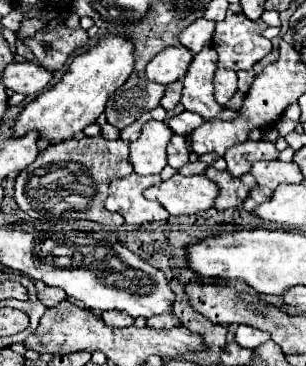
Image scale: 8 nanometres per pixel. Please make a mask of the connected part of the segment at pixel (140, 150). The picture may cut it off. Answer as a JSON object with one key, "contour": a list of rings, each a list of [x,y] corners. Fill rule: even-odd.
{"contour":[[[150,119],[142,127],[142,135],[130,143],[130,163],[138,175],[160,173],[166,167],[166,145],[172,135],[164,121]]]}

